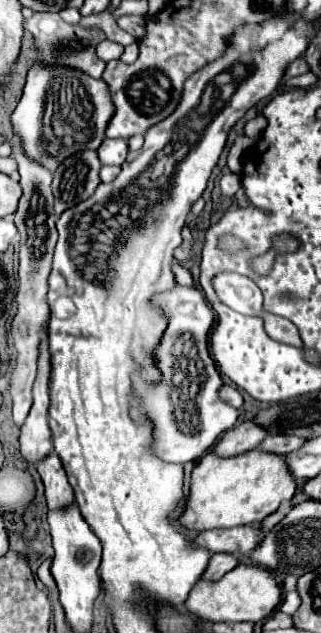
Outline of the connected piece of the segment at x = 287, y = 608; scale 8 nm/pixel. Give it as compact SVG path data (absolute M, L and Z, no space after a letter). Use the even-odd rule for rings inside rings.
M296 590L294 592L286 592L282 602L280 602L280 610L286 612L286 614L294 614L300 608L300 604L302 604L302 598L300 598L300 594Z

